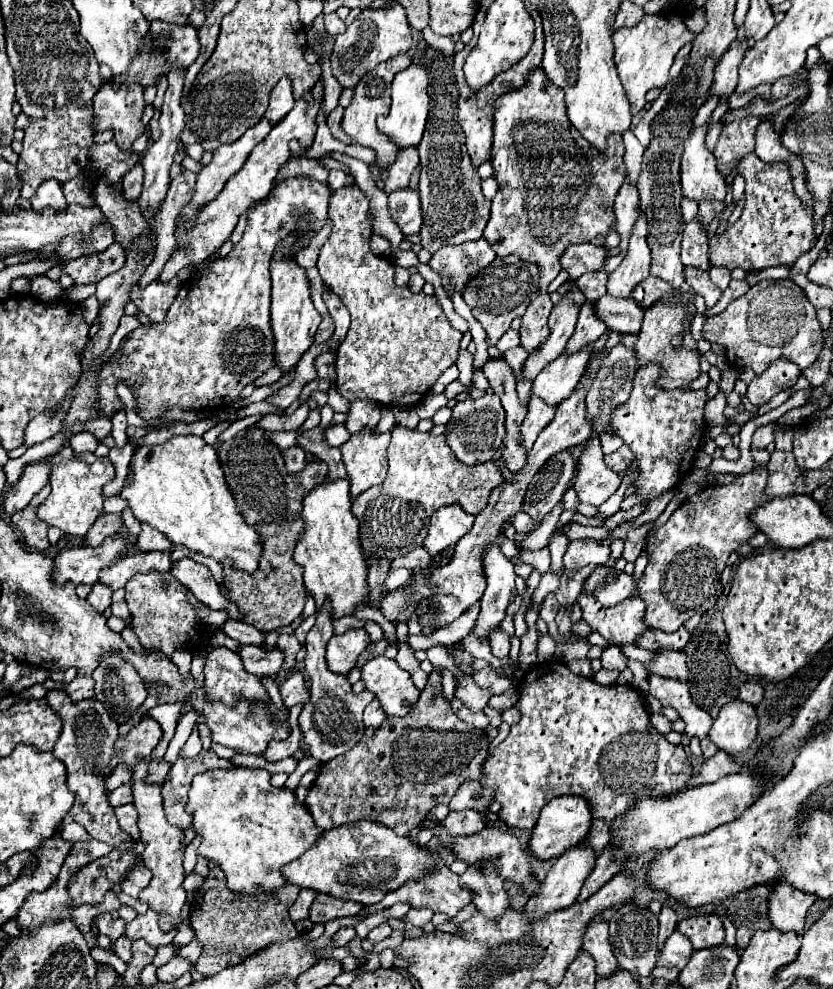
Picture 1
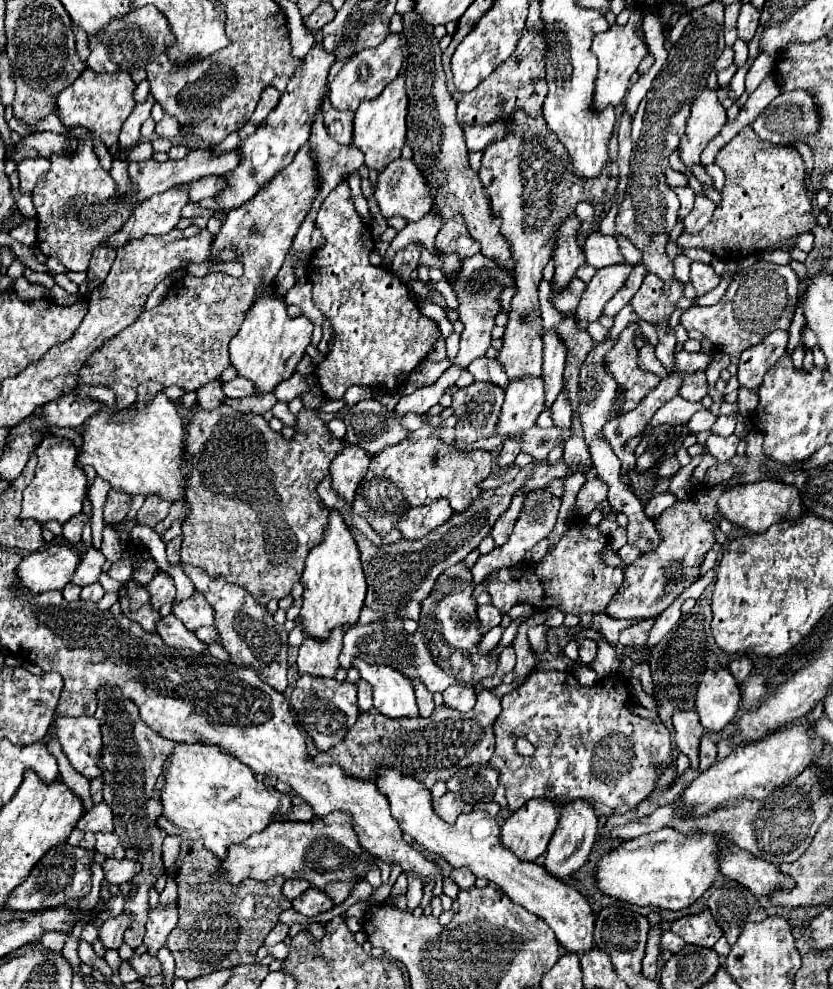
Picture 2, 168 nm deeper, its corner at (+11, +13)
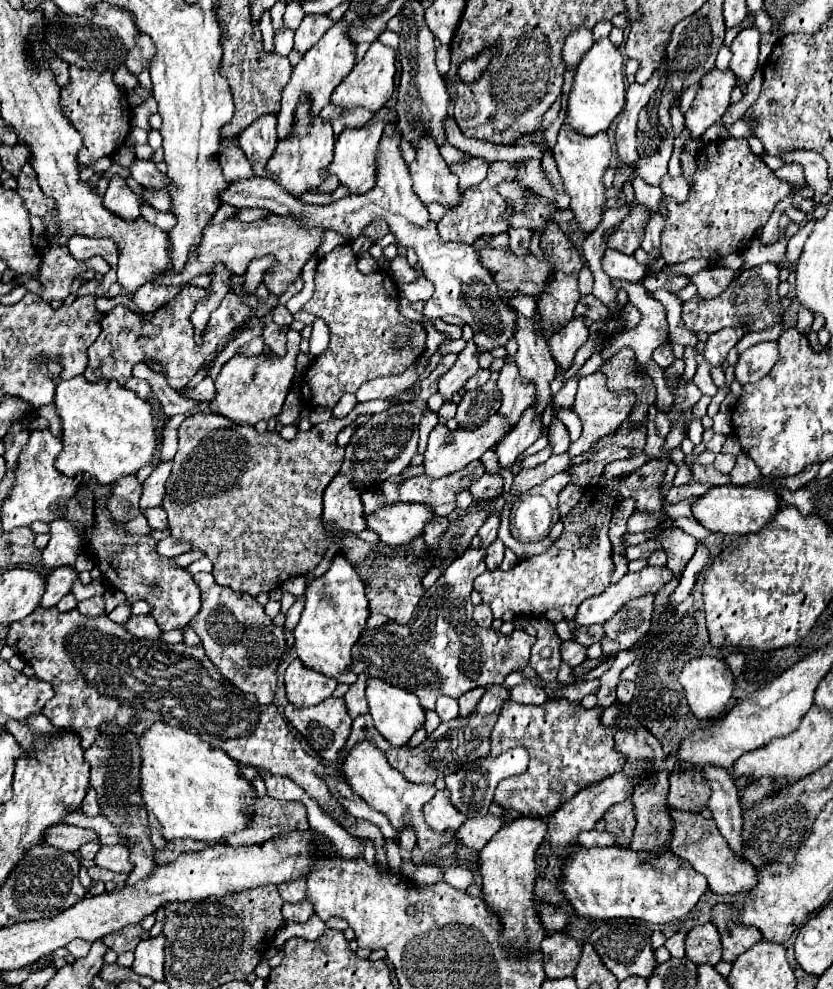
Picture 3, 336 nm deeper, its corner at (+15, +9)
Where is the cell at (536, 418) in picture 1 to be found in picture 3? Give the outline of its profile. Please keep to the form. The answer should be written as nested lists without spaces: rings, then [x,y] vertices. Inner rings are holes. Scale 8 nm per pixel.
[[[484,472],[484,476],[470,486],[470,492],[474,500],[490,500],[502,494],[502,486],[504,486],[504,478],[500,474]]]

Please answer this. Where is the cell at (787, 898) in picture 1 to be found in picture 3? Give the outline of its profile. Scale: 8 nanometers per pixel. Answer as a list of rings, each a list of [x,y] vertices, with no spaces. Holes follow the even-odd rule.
[[[672,810],[674,820],[674,840],[670,844],[670,850],[680,856],[682,860],[690,862],[692,868],[706,876],[708,886],[714,894],[736,894],[736,892],[750,892],[758,880],[758,870],[746,860],[740,858],[728,848],[728,842],[716,828],[716,822],[712,818],[704,818],[702,814],[694,812],[682,812]]]

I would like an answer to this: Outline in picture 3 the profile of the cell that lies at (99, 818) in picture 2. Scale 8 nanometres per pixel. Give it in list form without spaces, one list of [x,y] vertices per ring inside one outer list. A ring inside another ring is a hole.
[[[56,824],[46,832],[44,842],[56,848],[62,848],[66,852],[74,852],[78,850],[82,844],[86,842],[100,842],[100,836],[90,830],[90,828],[78,828],[78,826],[70,826],[70,824]]]

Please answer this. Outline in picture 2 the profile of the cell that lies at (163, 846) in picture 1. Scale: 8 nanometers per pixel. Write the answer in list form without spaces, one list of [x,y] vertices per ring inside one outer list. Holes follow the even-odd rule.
[[[158,906],[150,910],[150,918],[146,924],[146,936],[144,936],[144,946],[148,948],[148,954],[156,956],[162,946],[166,946],[168,934],[174,930],[178,920],[176,906]]]

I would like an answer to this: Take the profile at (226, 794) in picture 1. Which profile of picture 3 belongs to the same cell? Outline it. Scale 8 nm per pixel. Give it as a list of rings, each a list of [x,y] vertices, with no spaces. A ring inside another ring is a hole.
[[[156,722],[148,732],[140,736],[142,748],[142,796],[144,806],[148,808],[150,828],[156,828],[166,840],[190,838],[196,842],[216,844],[222,842],[226,834],[236,834],[248,828],[248,820],[252,818],[255,788],[249,780],[240,774],[238,762],[224,750],[212,748],[210,742],[202,740],[198,734],[186,732],[178,726],[168,726],[164,722]]]

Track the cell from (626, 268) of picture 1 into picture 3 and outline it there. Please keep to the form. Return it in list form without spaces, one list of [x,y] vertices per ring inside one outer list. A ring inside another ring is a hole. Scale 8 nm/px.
[[[576,316],[572,318],[560,332],[552,336],[548,342],[552,358],[562,366],[562,370],[570,368],[576,350],[588,340],[588,326],[586,326],[586,316]]]

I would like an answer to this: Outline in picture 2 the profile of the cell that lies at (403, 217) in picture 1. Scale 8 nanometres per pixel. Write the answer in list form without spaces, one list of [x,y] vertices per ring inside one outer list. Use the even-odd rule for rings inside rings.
[[[398,158],[392,164],[388,164],[388,168],[378,176],[378,190],[376,190],[376,202],[382,210],[384,218],[390,216],[402,216],[408,222],[416,222],[420,220],[424,214],[428,214],[428,210],[432,208],[432,198],[436,192],[432,192],[432,184],[428,184],[422,176],[422,172],[418,170],[418,166],[412,160],[404,160]]]

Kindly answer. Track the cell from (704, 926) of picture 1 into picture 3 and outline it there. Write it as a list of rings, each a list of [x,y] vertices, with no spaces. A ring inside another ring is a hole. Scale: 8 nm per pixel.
[[[702,924],[694,926],[686,934],[686,956],[696,964],[718,964],[722,958],[722,944],[720,934],[714,928],[714,924]]]

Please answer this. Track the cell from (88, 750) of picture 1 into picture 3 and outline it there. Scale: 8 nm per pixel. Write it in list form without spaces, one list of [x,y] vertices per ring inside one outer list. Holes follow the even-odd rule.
[[[122,844],[114,846],[102,846],[94,858],[94,862],[102,868],[108,868],[112,872],[130,872],[132,864],[128,860],[128,848]]]

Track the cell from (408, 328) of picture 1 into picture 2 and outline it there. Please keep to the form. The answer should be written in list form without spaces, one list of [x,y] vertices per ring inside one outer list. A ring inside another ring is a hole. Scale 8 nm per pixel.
[[[342,180],[322,202],[320,212],[316,216],[316,228],[324,232],[326,244],[314,252],[308,262],[308,280],[314,284],[312,300],[314,306],[324,312],[324,316],[332,322],[336,338],[330,354],[316,366],[314,376],[318,386],[322,388],[328,400],[340,400],[350,386],[378,386],[388,392],[398,392],[404,384],[406,376],[420,364],[420,360],[430,352],[434,342],[440,336],[440,330],[434,320],[422,316],[416,302],[410,298],[406,284],[394,276],[390,270],[382,266],[372,266],[368,262],[368,254],[374,250],[374,240],[370,226],[366,226],[350,198],[348,182]]]

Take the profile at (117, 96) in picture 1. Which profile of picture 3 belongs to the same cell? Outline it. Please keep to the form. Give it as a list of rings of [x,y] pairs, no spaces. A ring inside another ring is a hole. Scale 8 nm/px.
[[[70,66],[70,82],[60,90],[60,106],[84,138],[84,148],[78,154],[78,160],[84,166],[96,162],[102,156],[114,154],[124,144],[130,132],[130,110],[126,104],[126,96],[114,84],[112,72],[100,74],[96,70]]]

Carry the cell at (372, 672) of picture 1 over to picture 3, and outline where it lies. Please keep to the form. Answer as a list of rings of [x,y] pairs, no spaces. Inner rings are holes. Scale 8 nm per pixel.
[[[370,678],[368,686],[366,686],[366,698],[368,698],[368,706],[370,706],[370,714],[374,718],[374,726],[376,730],[390,740],[392,746],[404,746],[408,744],[408,740],[412,738],[412,734],[416,732],[416,728],[420,728],[424,724],[424,710],[418,704],[416,694],[396,688],[388,682],[382,682],[378,678]]]

